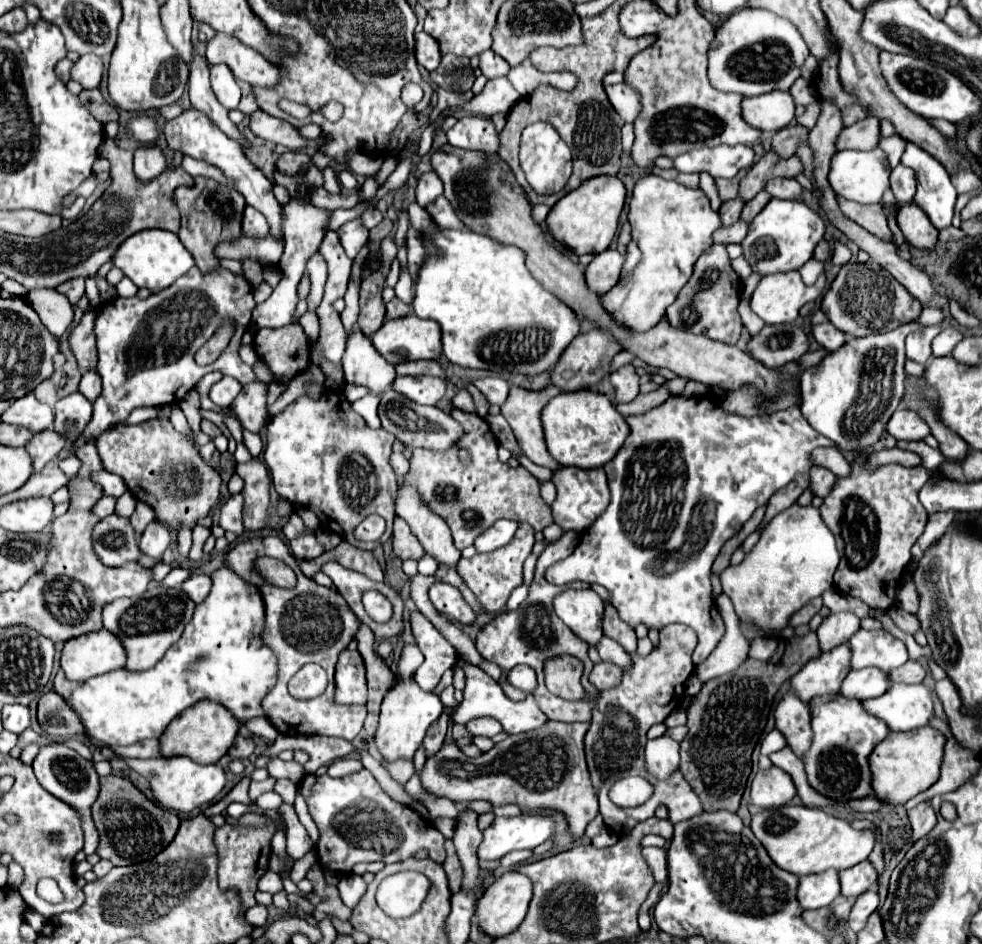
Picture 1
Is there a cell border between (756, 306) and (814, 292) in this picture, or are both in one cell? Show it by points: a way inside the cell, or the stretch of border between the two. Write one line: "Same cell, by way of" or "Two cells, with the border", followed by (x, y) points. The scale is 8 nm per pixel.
Same cell, by way of (758, 304), (798, 300)

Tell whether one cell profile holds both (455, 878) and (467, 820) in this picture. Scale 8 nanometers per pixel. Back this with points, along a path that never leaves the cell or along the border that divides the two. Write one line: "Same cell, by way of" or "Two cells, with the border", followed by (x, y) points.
Two cells, with the border (452, 839), (459, 860), (461, 861), (462, 867), (464, 868), (462, 889)

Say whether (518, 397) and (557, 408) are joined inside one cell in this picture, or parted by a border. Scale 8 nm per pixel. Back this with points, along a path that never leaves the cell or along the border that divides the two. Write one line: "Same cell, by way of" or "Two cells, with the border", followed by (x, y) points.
Two cells, with the border (560, 391), (560, 394), (555, 396), (541, 410), (540, 415), (549, 454), (553, 456), (560, 466)

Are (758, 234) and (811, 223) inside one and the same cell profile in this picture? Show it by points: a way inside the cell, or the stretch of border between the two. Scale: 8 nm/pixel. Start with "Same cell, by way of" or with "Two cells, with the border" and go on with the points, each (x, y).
Same cell, by way of (764, 229)

